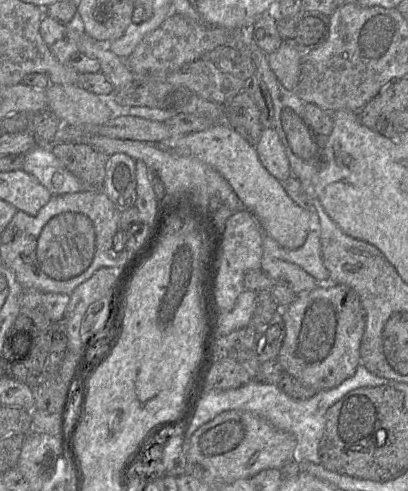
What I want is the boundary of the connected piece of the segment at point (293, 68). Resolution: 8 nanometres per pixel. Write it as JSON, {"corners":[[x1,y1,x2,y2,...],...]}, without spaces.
{"corners":[[282,42,275,52,267,55,268,63,278,80,288,90,297,86,302,54,295,48]]}

